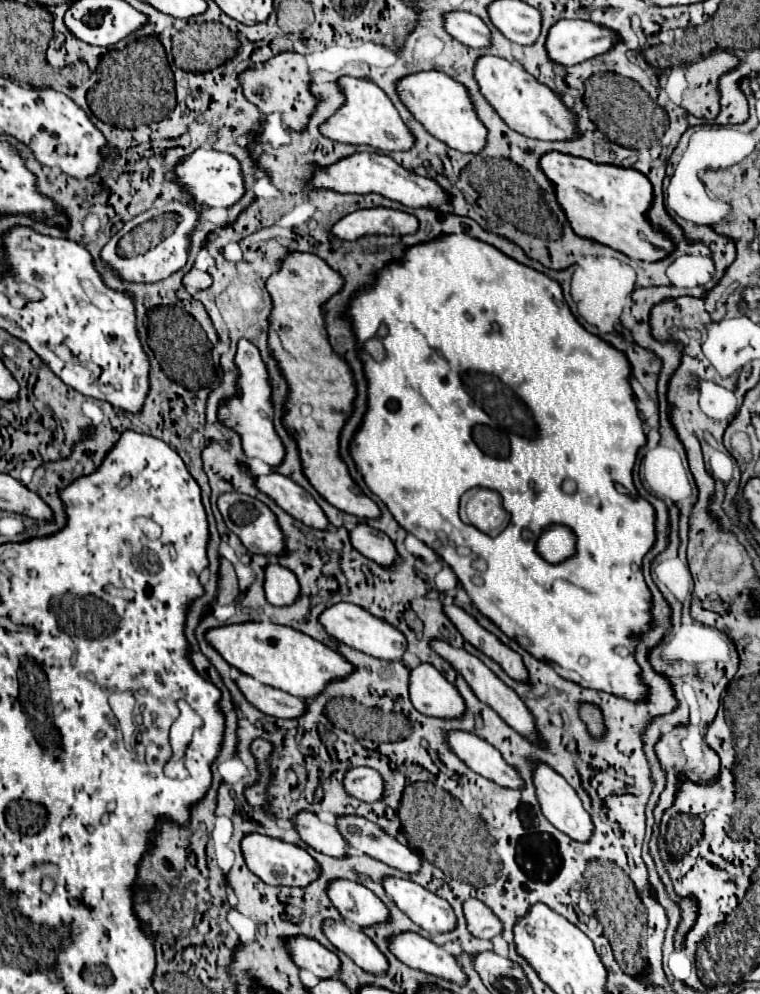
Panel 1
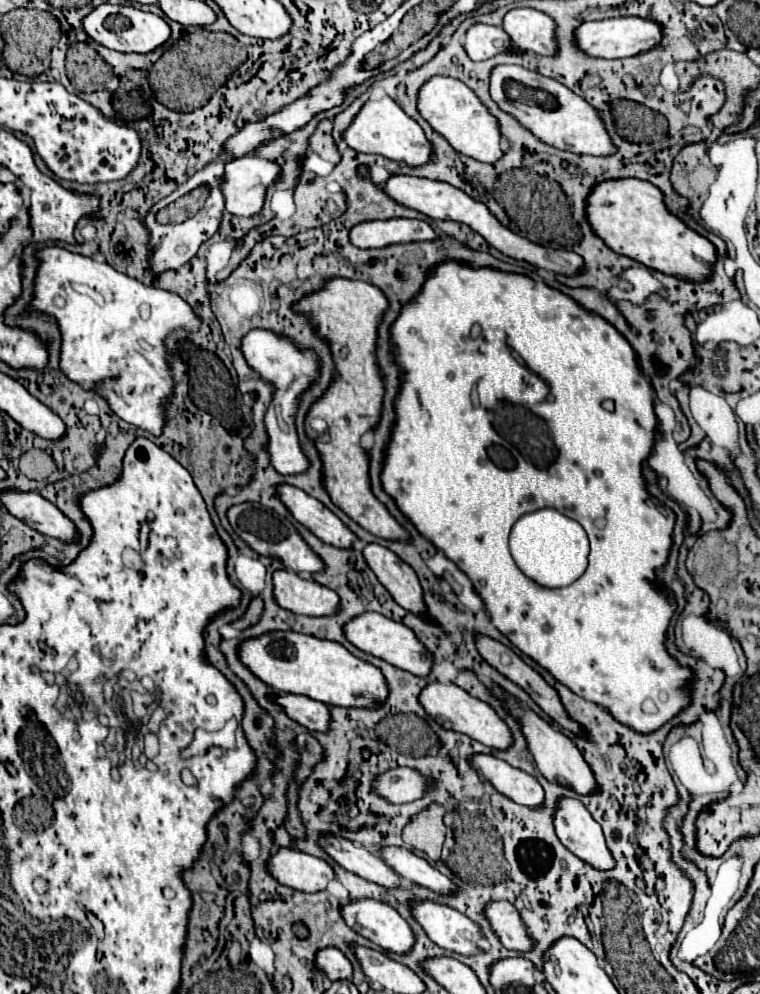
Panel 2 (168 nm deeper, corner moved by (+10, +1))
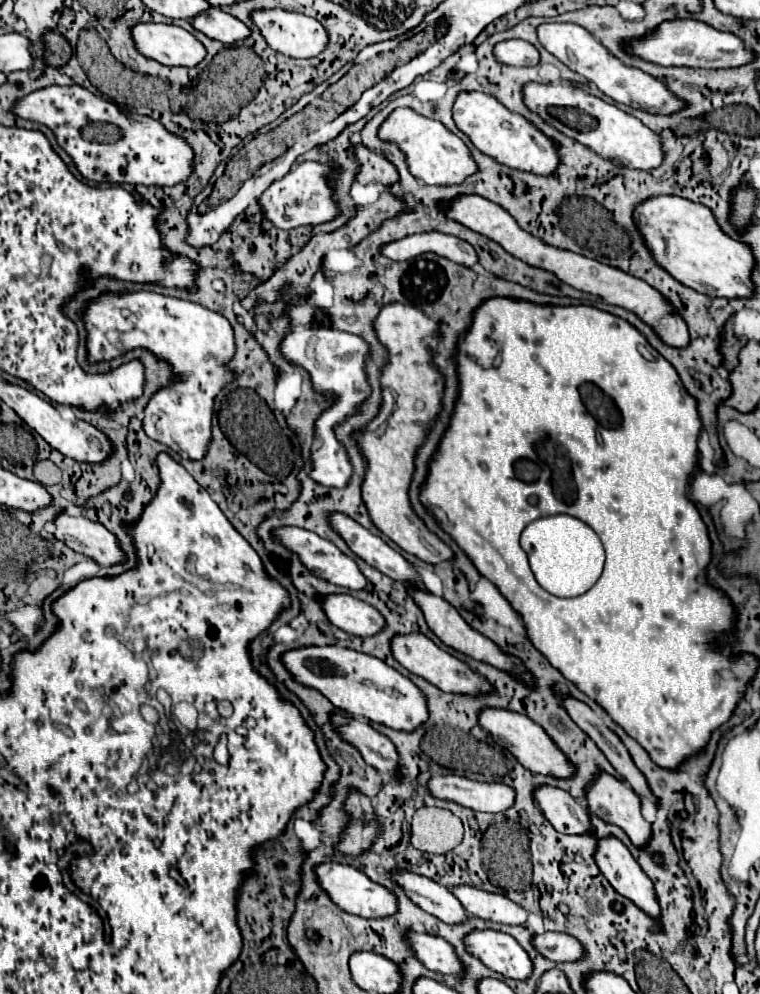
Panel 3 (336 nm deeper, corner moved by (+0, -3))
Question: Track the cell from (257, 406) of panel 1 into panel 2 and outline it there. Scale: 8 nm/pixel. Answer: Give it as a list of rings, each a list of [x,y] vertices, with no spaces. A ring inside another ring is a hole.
[[[251,330],[243,338],[243,356],[247,364],[261,374],[265,382],[271,382],[277,390],[275,400],[267,408],[265,426],[269,432],[269,454],[271,462],[277,472],[281,474],[301,474],[307,472],[309,460],[303,454],[301,442],[295,428],[295,414],[297,414],[297,398],[299,394],[307,392],[313,382],[321,376],[321,360],[319,354],[311,348],[299,348],[291,338],[283,334],[275,334],[271,330]]]

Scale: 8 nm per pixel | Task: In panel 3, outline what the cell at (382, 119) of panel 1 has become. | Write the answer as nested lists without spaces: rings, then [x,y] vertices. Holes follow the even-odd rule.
[[[395,108],[379,126],[377,136],[383,142],[397,144],[405,156],[409,172],[425,184],[461,184],[477,170],[477,164],[469,158],[467,146],[455,134],[451,134],[441,122],[429,120],[411,108]]]

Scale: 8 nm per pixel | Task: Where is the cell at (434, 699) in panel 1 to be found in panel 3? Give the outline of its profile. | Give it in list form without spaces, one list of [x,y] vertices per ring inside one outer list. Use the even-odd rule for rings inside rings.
[[[481,708],[477,714],[477,722],[493,736],[493,740],[499,746],[509,750],[517,758],[517,762],[523,764],[527,770],[539,774],[551,774],[555,778],[569,778],[573,774],[573,768],[563,756],[563,752],[553,744],[553,740],[545,734],[545,730],[541,730],[541,726],[537,726],[525,714],[511,712],[505,708]]]

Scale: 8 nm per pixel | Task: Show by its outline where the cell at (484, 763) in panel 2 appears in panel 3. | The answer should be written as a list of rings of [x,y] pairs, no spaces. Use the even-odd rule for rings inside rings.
[[[543,784],[533,790],[533,800],[539,804],[543,816],[557,832],[565,832],[565,834],[591,832],[585,806],[581,806],[565,790]],[[549,798],[551,798],[551,806],[549,806]]]

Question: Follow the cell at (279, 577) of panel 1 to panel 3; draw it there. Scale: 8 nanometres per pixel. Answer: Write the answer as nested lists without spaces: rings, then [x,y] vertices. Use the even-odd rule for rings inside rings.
[[[325,594],[317,600],[329,622],[347,634],[373,636],[385,626],[385,620],[373,606],[349,594]]]

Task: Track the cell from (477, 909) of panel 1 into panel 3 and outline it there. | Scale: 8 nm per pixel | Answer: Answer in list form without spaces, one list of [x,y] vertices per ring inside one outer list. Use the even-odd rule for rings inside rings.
[[[543,932],[543,934],[533,934],[531,938],[533,948],[543,954],[547,960],[553,962],[573,962],[581,958],[581,944],[577,938],[561,932]]]

